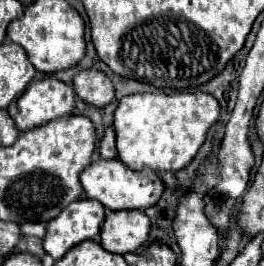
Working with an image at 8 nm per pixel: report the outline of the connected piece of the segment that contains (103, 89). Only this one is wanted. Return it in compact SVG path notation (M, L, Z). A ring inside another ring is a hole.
M83 69L73 75L73 89L79 99L93 107L105 107L113 99L113 83L99 69Z

